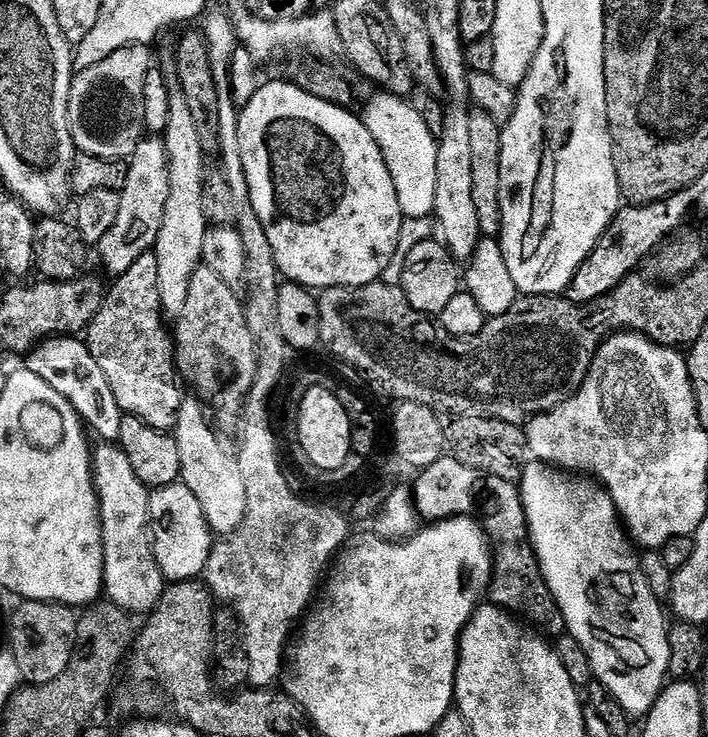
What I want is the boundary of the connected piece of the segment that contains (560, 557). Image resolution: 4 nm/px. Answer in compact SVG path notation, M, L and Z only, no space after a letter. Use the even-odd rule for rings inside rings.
M576 474L561 477L557 484L552 476L538 481L532 488L532 497L524 500L528 539L536 551L536 560L540 563L546 586L562 610L567 635L586 651L595 679L600 679L609 697L625 708L628 680L634 684L636 678L638 708L629 710L628 715L644 718L665 689L670 676L670 624L664 621L664 612L660 609L662 600L651 592L647 576L641 568L641 557L622 527L616 503L610 498L607 488L595 479L581 478Z

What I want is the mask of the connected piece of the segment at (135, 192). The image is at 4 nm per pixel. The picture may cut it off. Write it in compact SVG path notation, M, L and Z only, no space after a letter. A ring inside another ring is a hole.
M150 136L141 140L135 148L135 154L129 159L120 188L120 206L115 221L96 245L96 251L99 252L105 268L113 276L127 272L156 245L170 188L169 151L165 141L160 140L162 139L159 137Z

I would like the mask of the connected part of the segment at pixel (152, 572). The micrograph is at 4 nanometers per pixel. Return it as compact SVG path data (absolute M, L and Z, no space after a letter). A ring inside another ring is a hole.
M114 444L99 446L93 453L93 484L100 500L104 592L111 603L124 611L144 616L155 609L166 589L166 579L155 560L148 531L150 490L134 474L123 449Z

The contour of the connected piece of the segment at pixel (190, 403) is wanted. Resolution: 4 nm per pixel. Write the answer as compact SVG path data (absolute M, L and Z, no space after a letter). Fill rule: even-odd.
M190 398L182 400L174 429L178 454L182 458L180 480L190 493L191 499L193 501L196 499L200 503L205 518L212 523L210 528L213 533L216 531L235 534L244 525L248 509L246 483L239 470L237 453L232 448L228 449L216 437L216 432L208 421L209 409L199 399L197 400L190 400Z

